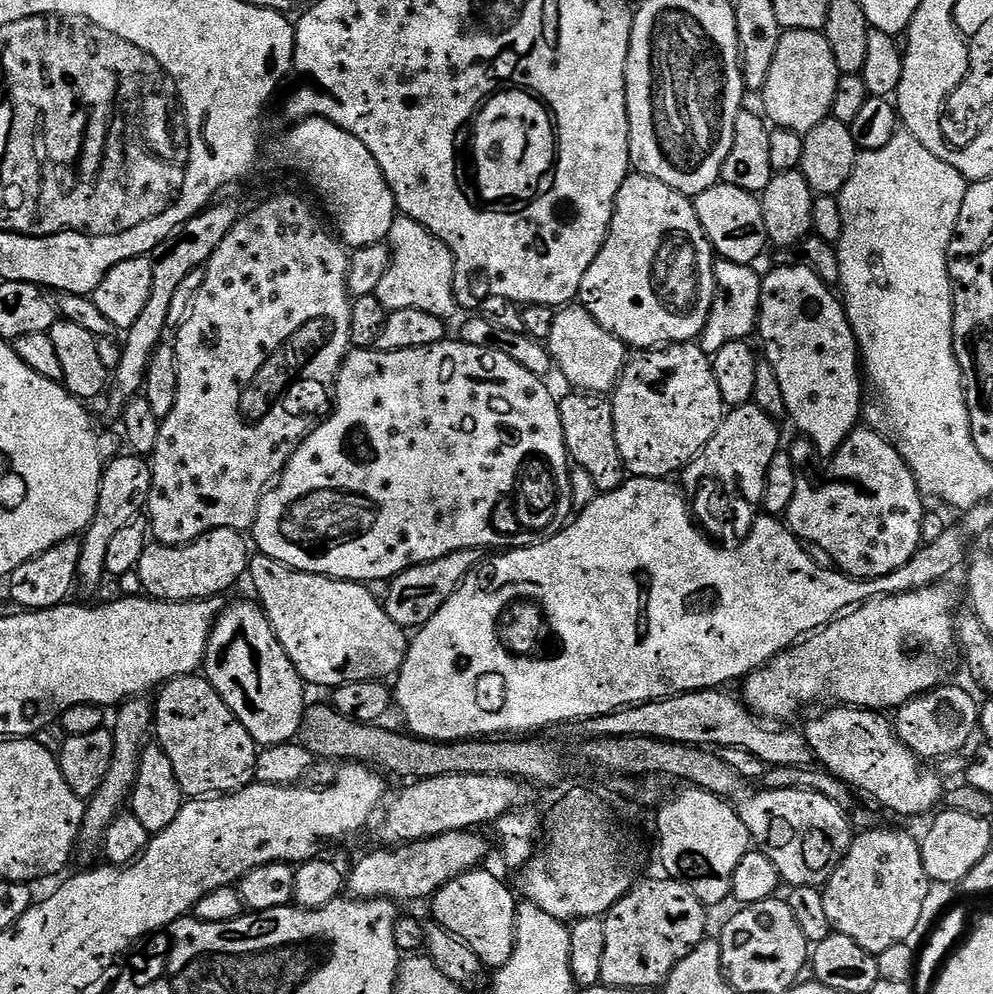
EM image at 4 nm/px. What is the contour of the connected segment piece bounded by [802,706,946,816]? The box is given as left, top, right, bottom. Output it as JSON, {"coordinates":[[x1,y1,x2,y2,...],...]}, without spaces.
{"coordinates":[[832,706,817,720,803,725,802,731,813,757,825,772,873,796,882,807,900,816,920,816,941,803,945,785,940,785,941,777,936,777,927,768,929,765,900,741,893,721,884,716,887,715,870,708]]}

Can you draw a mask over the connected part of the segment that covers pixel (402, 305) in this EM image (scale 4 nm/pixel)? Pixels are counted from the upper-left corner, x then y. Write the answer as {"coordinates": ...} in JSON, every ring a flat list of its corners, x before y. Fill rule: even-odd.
{"coordinates":[[400,214,397,215,396,221,390,226,387,245,392,250,392,261,390,268,382,277,382,282,378,282,378,290,374,293,378,302,388,312,394,310,426,310,426,314,443,316,451,318,456,312,456,260,452,252,442,241,440,241,433,232,426,230,414,218]]}

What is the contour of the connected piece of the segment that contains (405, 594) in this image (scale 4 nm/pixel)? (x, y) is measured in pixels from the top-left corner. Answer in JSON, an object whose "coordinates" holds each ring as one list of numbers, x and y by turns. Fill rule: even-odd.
{"coordinates":[[467,548,458,550,454,554,446,554,446,558,438,558,434,562,426,562,399,572,387,585,388,593,382,596,386,614,390,614,392,621,405,630,423,628,426,622,430,622,430,618,434,618,434,614,438,614,438,610,442,610,445,602,451,598,481,560,481,549]]}

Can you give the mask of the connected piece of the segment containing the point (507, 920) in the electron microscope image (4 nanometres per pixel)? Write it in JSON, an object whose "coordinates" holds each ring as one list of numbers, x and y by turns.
{"coordinates":[[471,870,446,882,431,897,431,914,436,923,456,936,478,956,485,969,502,968,516,948,518,900,492,872]]}

